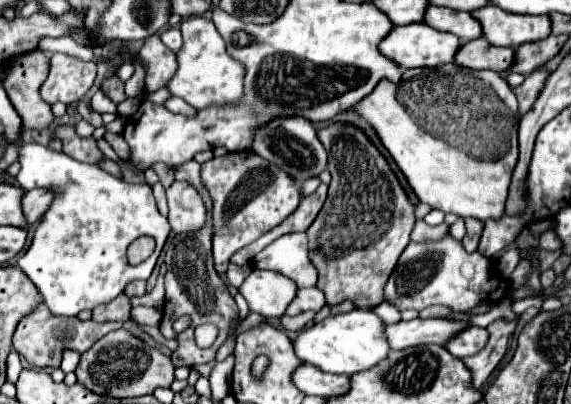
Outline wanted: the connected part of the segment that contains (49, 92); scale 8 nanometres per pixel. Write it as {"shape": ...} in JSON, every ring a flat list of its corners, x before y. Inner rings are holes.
{"shape":[[54,52,50,56,48,78,40,86,40,96,48,104,64,102,66,106,82,100,96,80,96,64,76,56]]}

